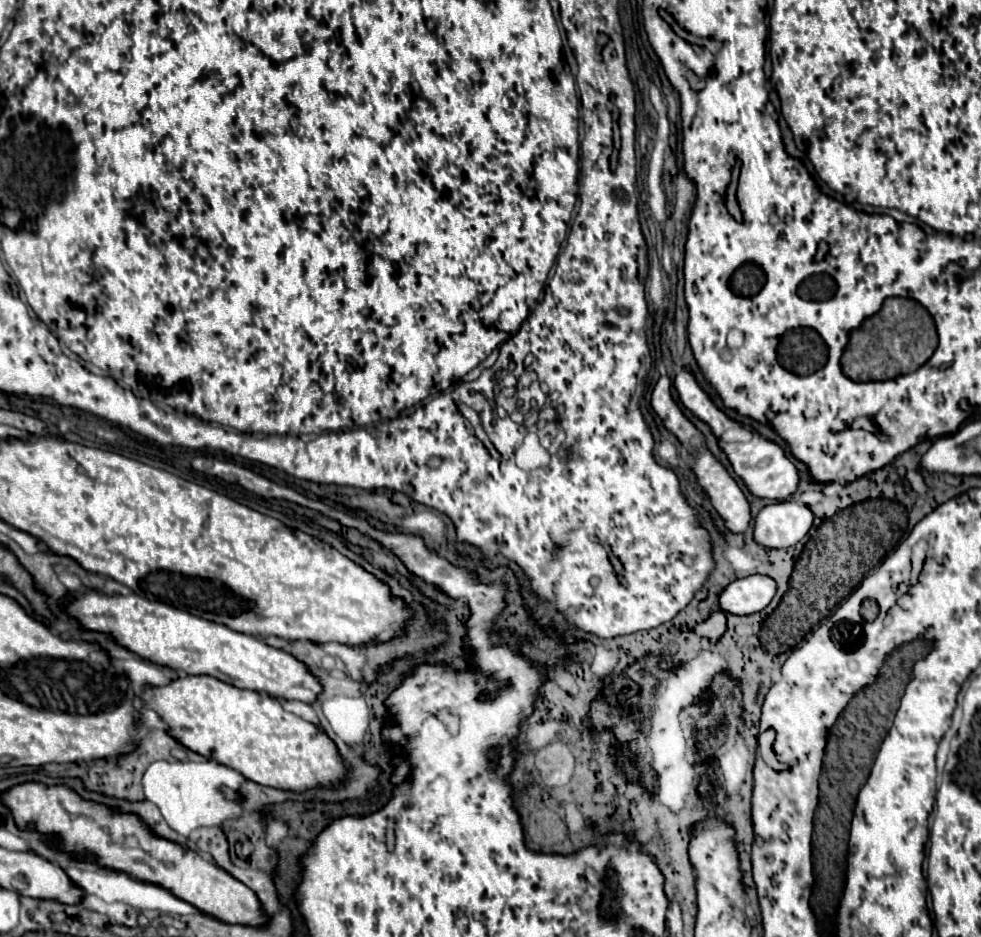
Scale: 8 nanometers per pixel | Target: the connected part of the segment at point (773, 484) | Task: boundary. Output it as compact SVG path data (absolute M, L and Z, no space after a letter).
M755 434L749 442L731 444L731 448L723 448L723 452L727 460L731 462L733 472L743 480L743 484L753 496L771 498L771 500L787 500L797 490L797 482L799 482L797 468L789 462L783 448L763 440L759 434Z

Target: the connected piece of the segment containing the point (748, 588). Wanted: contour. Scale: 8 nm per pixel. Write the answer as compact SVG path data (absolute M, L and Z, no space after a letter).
M753 574L737 578L719 594L719 608L735 616L749 616L761 612L775 596L775 580L769 576Z

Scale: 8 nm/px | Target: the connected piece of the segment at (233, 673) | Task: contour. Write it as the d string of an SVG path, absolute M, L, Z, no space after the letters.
M75 592L69 614L77 618L83 628L109 632L121 646L129 648L141 658L169 666L181 674L209 674L237 688L263 692L279 700L299 700L307 704L313 704L323 692L319 678L293 654L277 650L255 636L235 632L223 624L197 618L185 610L163 602L153 602L137 594L107 596L101 592Z

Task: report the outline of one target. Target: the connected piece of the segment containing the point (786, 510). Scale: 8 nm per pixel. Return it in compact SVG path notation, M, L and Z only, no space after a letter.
M793 500L765 506L755 516L753 540L765 548L789 548L799 544L813 526L813 512Z

